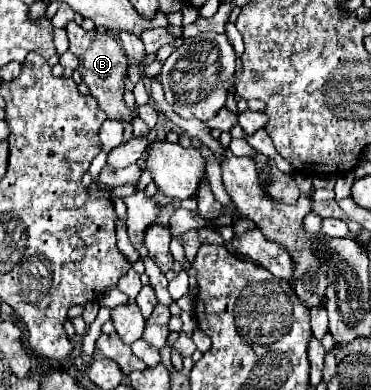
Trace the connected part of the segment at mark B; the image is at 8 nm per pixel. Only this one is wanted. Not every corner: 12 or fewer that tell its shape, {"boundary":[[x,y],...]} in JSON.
{"boundary":[[66,26],[82,80],[114,120],[126,108],[128,58],[104,30]]}

